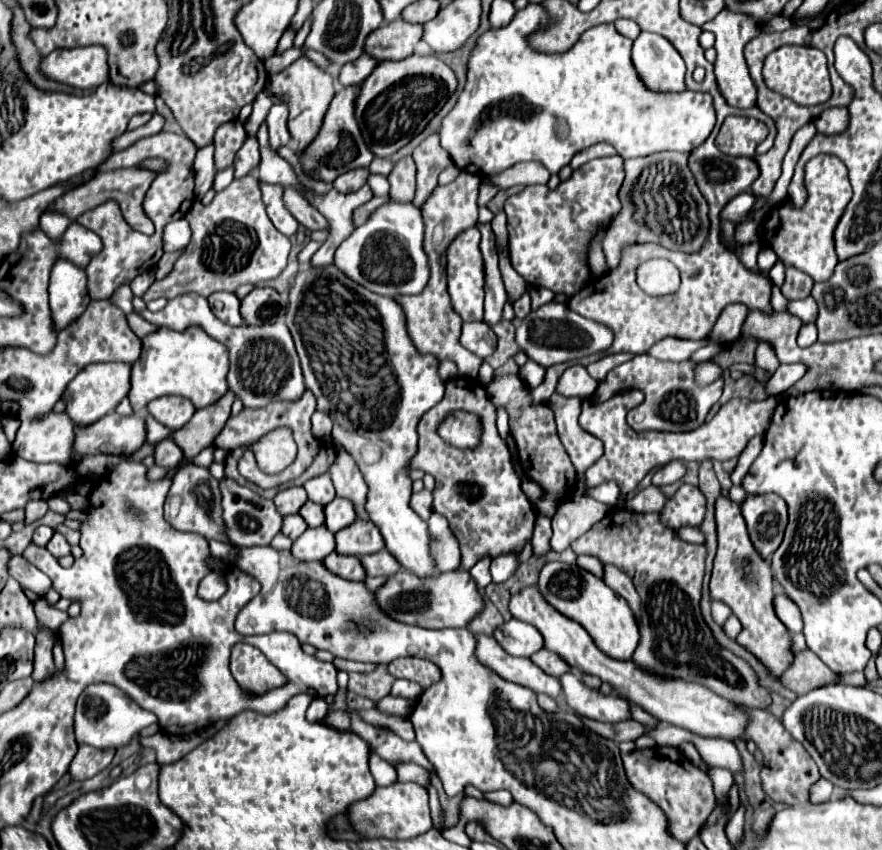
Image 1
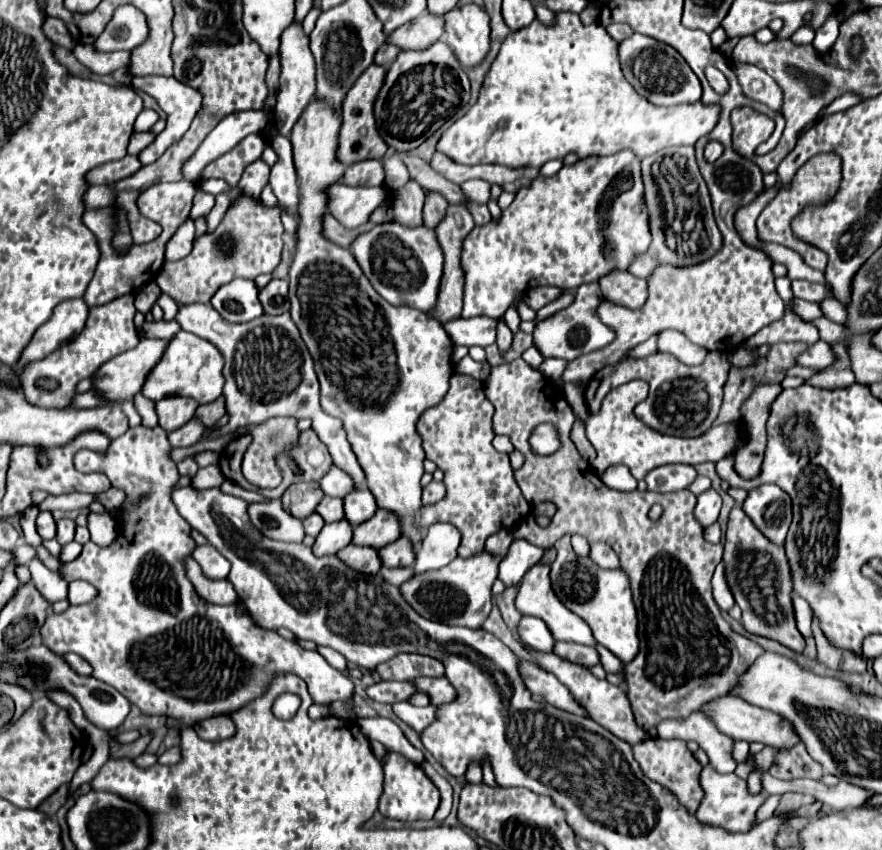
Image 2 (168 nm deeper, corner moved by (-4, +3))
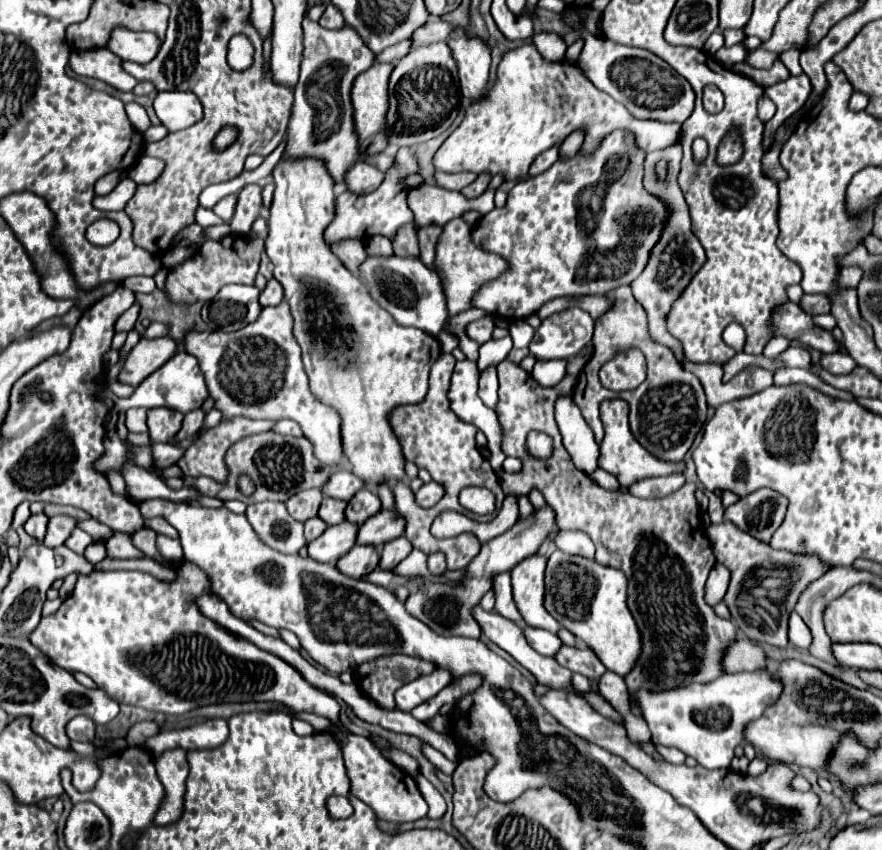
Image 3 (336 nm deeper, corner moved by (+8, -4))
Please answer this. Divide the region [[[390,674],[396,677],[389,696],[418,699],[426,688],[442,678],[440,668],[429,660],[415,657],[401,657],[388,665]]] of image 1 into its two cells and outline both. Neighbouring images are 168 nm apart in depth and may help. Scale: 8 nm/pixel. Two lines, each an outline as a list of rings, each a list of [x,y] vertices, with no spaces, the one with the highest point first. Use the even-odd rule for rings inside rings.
[[[401,657],[388,665],[388,671],[396,679],[410,680],[423,689],[429,688],[442,678],[440,668],[429,660],[415,657]]]
[[[396,679],[391,686],[389,696],[404,697],[415,701],[424,691],[425,689],[419,687],[415,682],[410,682],[410,680],[405,679]]]

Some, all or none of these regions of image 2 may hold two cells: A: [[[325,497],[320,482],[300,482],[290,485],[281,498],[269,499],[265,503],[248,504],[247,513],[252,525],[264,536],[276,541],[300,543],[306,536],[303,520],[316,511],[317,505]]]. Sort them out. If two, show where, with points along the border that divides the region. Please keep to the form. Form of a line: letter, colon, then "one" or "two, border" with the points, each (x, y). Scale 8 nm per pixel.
A: two, border (281, 498), (283, 507), (292, 515), (302, 520)

